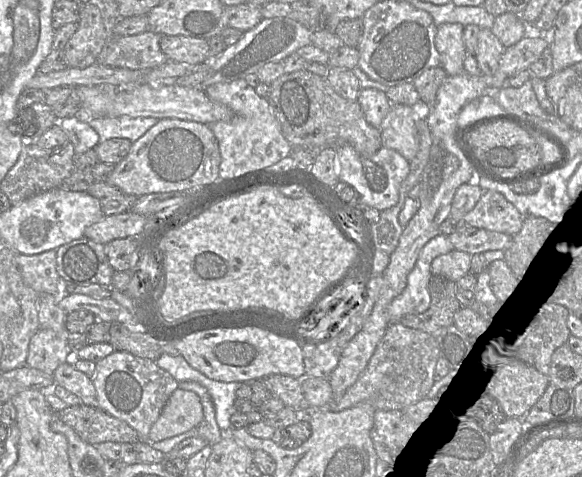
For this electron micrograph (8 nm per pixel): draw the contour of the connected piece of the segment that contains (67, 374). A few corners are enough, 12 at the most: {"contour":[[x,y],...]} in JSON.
{"contour":[[65,362],[55,369],[58,385],[96,405],[93,379]]}

